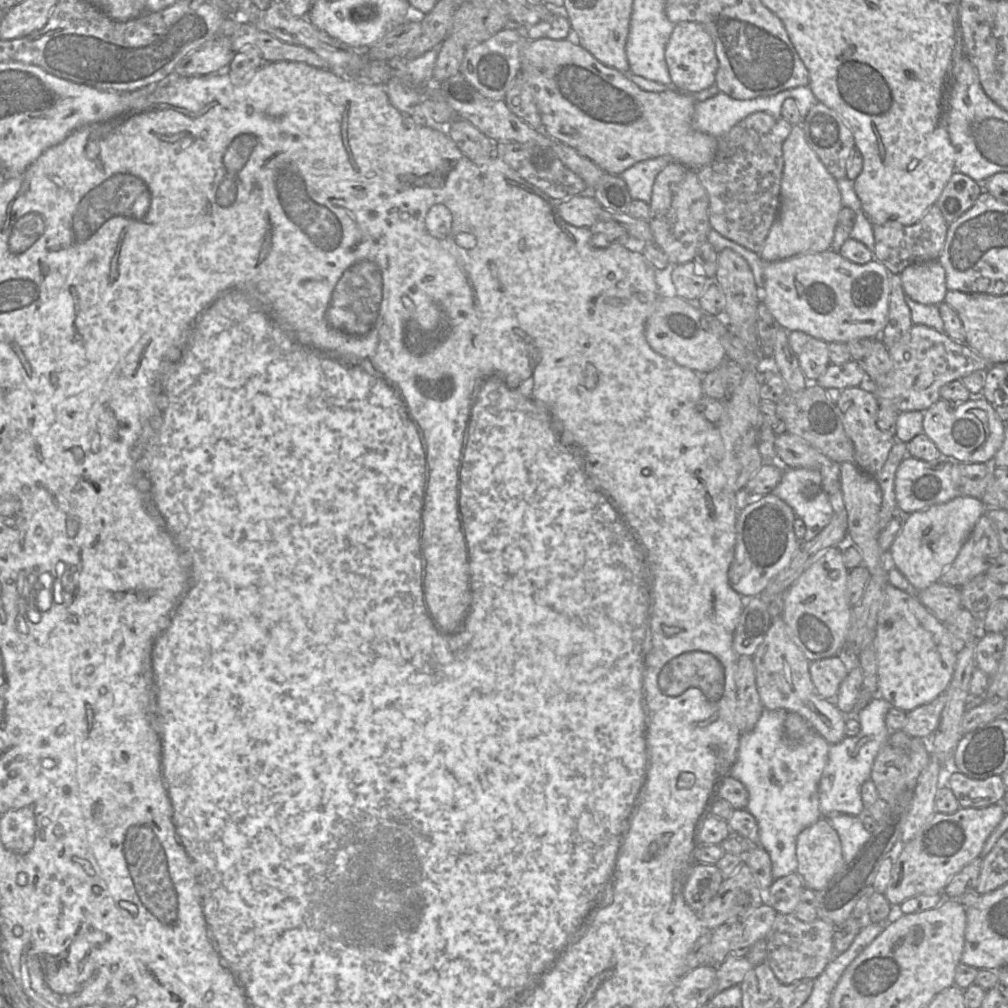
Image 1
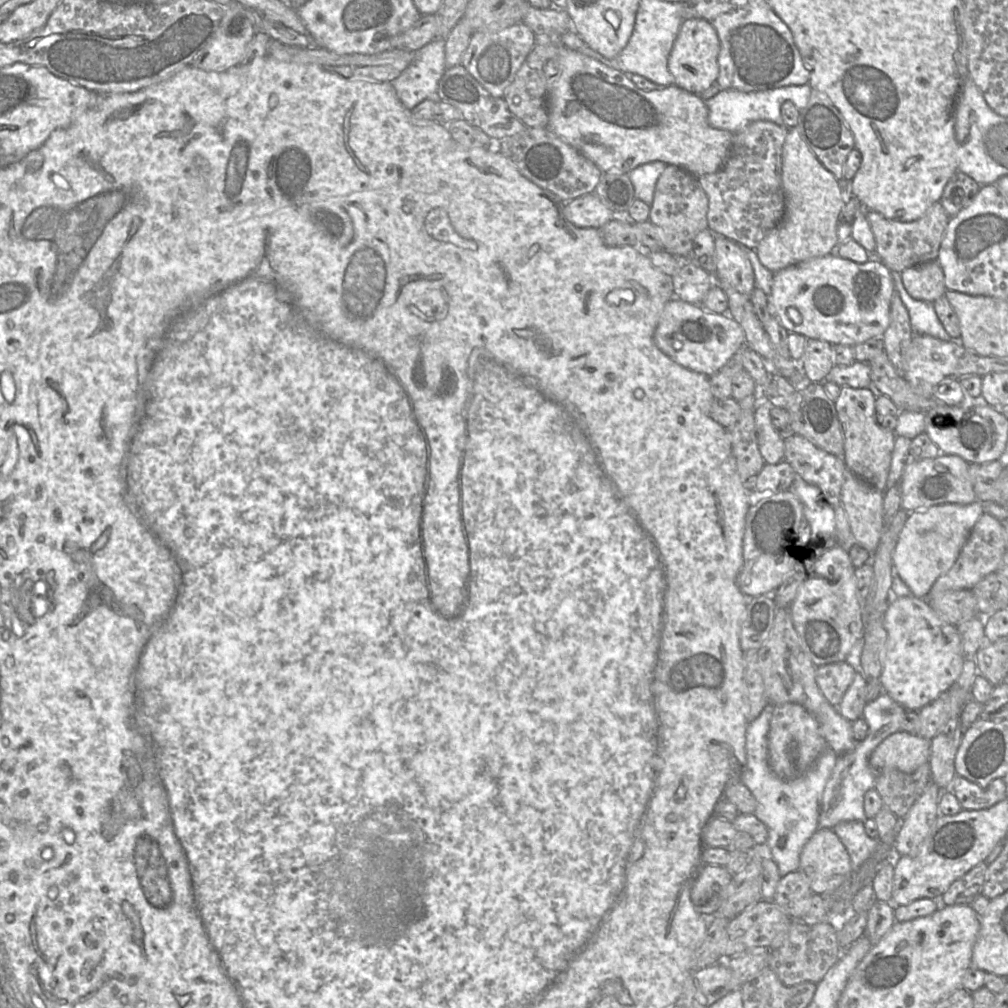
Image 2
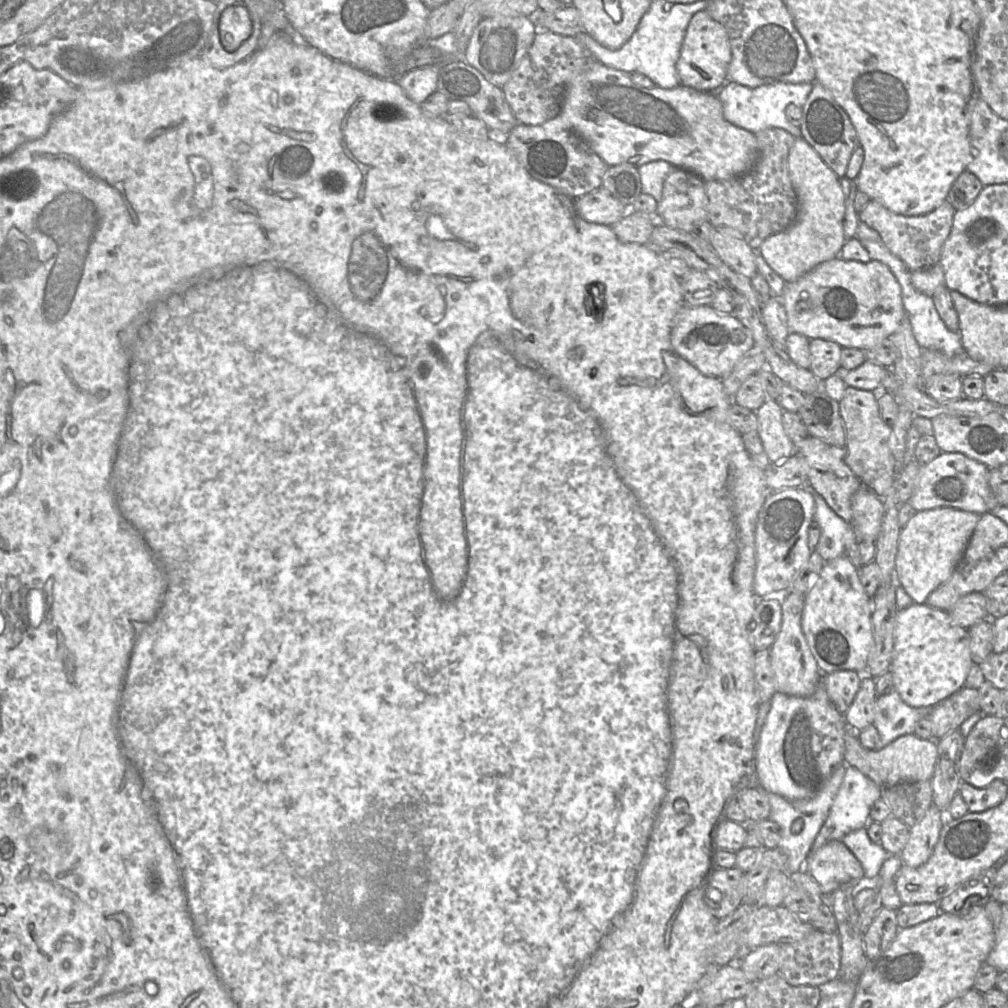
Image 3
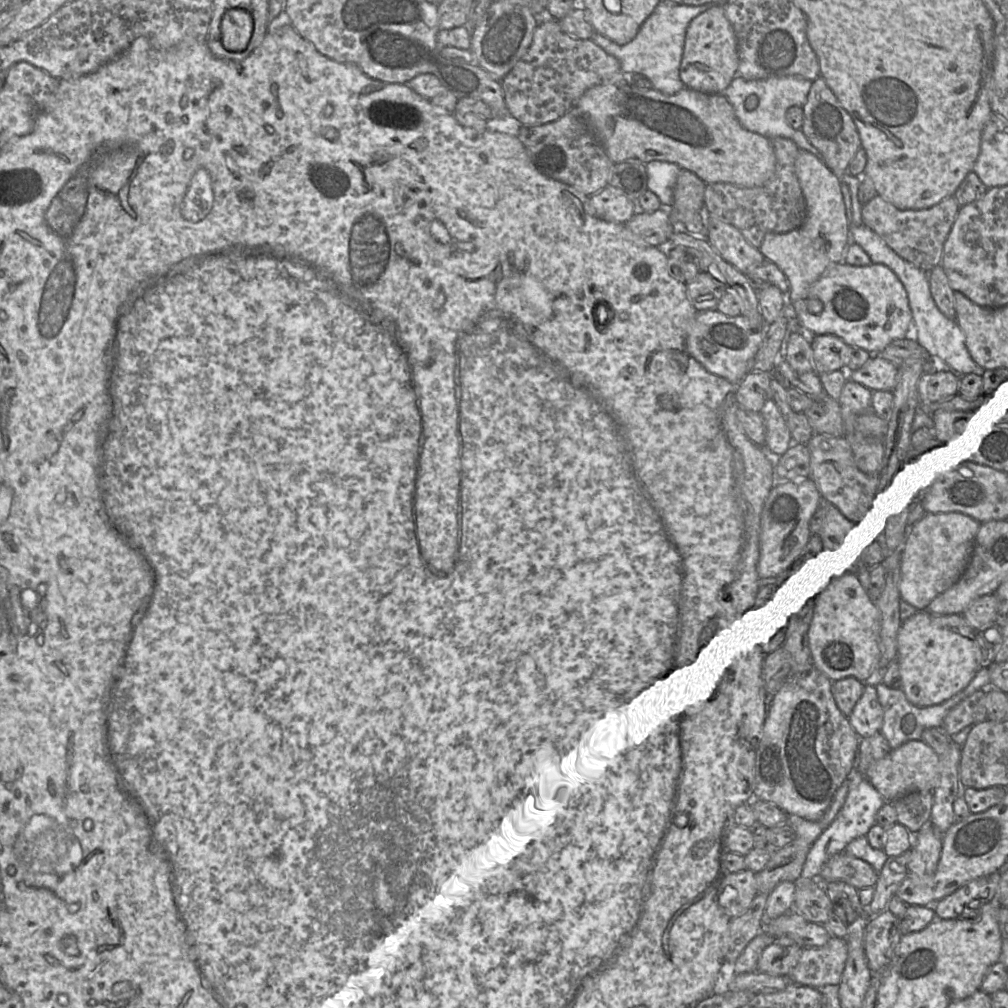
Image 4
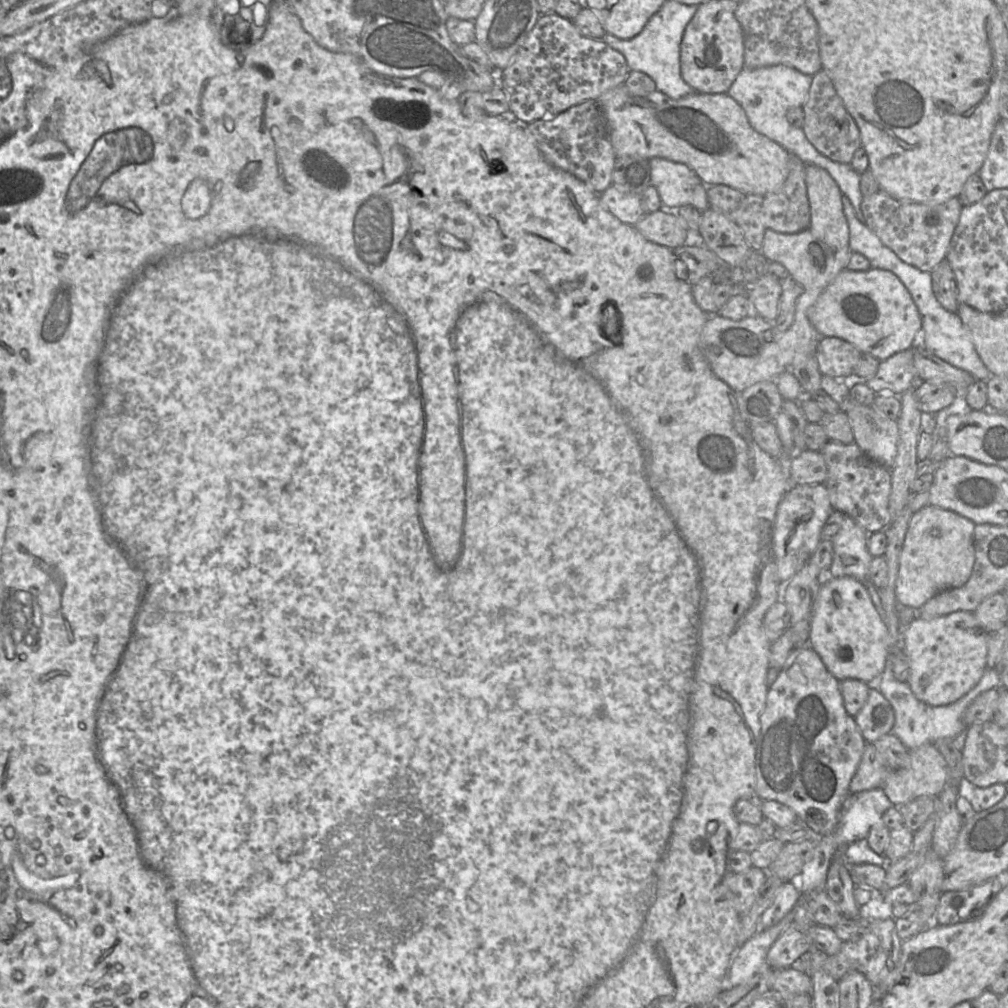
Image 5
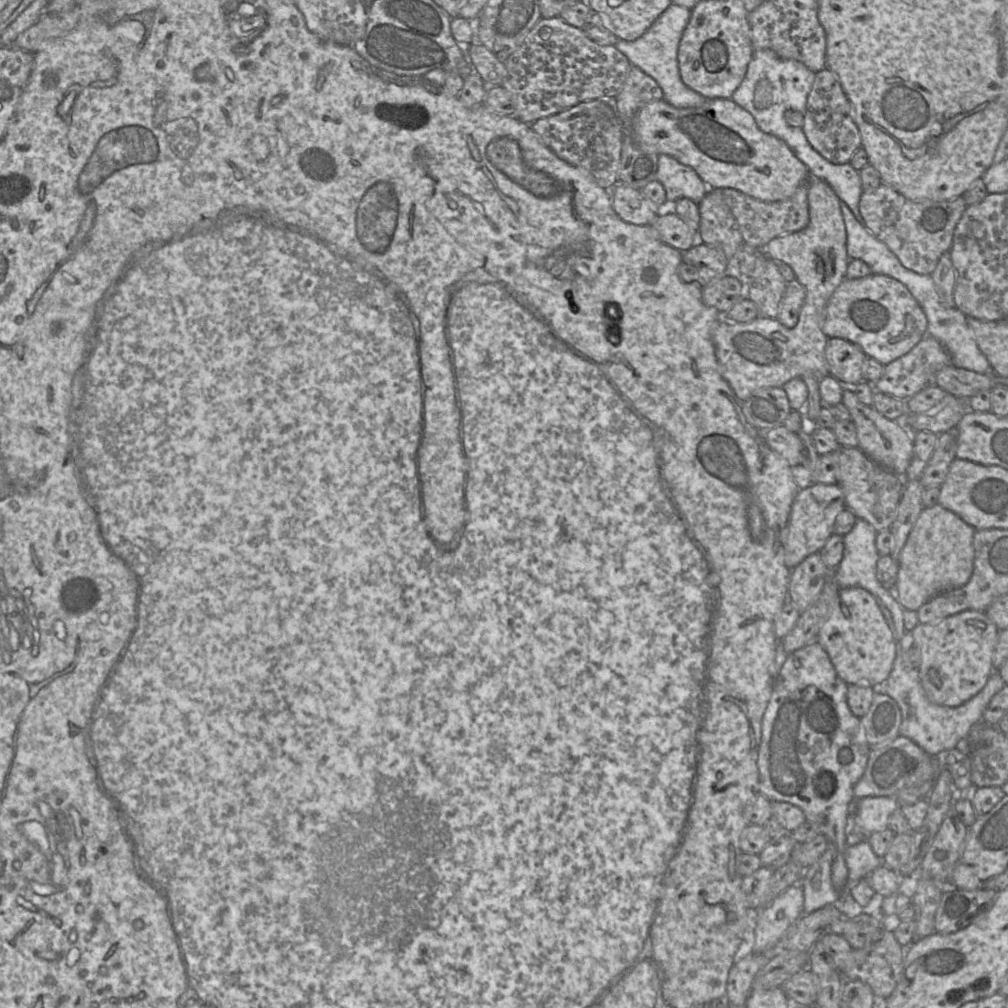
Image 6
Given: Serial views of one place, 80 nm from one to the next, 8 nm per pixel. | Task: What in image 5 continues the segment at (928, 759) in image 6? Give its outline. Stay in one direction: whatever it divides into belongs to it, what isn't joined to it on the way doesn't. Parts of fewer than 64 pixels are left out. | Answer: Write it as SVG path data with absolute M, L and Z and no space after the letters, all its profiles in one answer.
M892 733L884 735L874 742L866 742L859 766L850 782L850 793L882 788L886 778L895 771L907 766L909 749Z

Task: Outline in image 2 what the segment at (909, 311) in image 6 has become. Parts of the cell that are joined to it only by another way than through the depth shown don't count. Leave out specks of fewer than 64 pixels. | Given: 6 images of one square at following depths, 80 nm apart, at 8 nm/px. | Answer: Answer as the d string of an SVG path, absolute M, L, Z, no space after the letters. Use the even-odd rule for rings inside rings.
M836 252L811 258L775 272L769 296L770 315L775 315L788 332L824 340L832 345L854 346L874 337L882 337L890 324L891 300L895 293L891 270L878 258L871 257L865 263L858 263L842 258ZM789 308L795 308L801 315L799 324L790 318Z

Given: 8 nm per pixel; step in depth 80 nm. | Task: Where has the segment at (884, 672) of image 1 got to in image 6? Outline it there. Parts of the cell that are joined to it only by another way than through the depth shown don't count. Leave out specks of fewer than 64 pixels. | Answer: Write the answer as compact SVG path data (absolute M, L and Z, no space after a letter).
M965 610L930 624L918 623L911 630L921 652L919 677L927 698L938 705L957 707L979 693L994 671L992 655L998 641L999 629L984 611Z

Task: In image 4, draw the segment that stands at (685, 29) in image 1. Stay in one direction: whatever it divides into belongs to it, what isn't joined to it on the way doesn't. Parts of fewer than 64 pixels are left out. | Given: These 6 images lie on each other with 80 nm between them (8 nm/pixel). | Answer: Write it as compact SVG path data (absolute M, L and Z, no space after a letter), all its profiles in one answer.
M715 4L688 25L680 65L680 79L686 87L706 93L723 93L738 74L739 56L734 29L725 16L724 5Z

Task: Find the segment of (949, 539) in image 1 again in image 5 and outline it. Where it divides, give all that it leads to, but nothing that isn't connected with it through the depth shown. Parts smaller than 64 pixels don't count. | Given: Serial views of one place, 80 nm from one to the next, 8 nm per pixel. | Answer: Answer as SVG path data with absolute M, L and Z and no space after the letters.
M933 505L913 513L899 558L895 584L898 604L918 610L937 593L968 581L975 562L975 525L954 511Z

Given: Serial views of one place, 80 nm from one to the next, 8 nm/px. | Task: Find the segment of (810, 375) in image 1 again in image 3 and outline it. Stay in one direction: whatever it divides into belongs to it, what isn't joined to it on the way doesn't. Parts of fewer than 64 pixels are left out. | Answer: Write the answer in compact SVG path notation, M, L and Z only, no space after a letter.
M821 338L810 339L809 370L819 379L825 380L829 376L840 373L842 347L834 341Z

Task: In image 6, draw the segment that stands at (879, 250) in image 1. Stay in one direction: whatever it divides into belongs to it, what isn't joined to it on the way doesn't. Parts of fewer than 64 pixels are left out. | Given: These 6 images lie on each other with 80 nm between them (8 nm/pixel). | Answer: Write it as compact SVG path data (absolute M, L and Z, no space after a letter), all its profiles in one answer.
M883 182L874 191L863 192L859 202L859 210L866 229L884 242L904 267L919 274L931 274L940 257L950 251L955 228L966 207L967 204L962 196L943 201L910 200Z

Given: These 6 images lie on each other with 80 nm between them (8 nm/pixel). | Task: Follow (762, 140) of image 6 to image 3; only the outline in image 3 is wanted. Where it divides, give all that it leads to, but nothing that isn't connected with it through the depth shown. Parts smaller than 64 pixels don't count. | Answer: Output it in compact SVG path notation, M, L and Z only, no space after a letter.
M593 61L589 68L577 75L567 86L561 107L561 115L564 122L570 129L582 139L590 149L595 152L608 166L615 166L622 163L631 163L636 167L642 164L664 160L673 165L698 175L704 181L709 180L727 180L739 177L747 173L756 163L759 155L758 143L755 133L740 128L728 122L723 116L723 106L718 95L713 92L698 91L693 88L679 84L672 89L660 87L644 88L636 85L630 79L630 76L623 71L608 67L599 61Z

